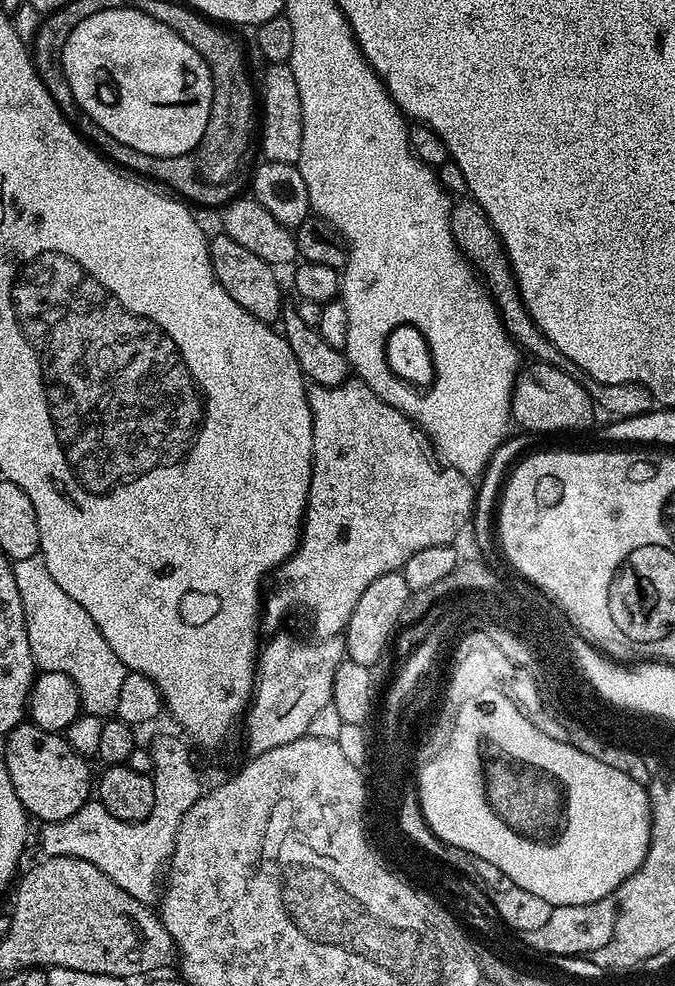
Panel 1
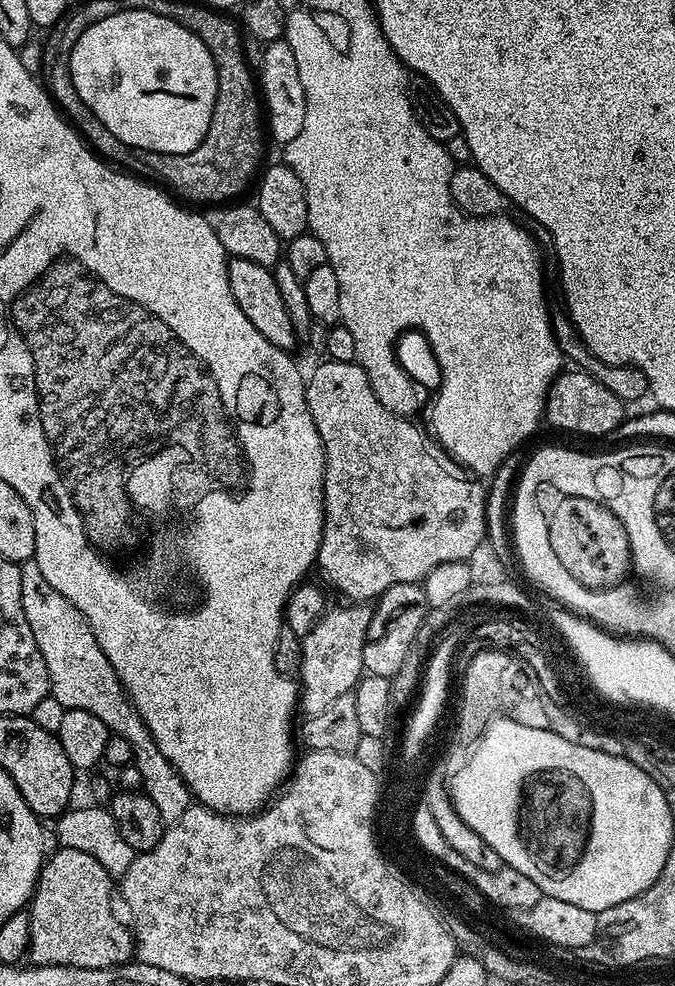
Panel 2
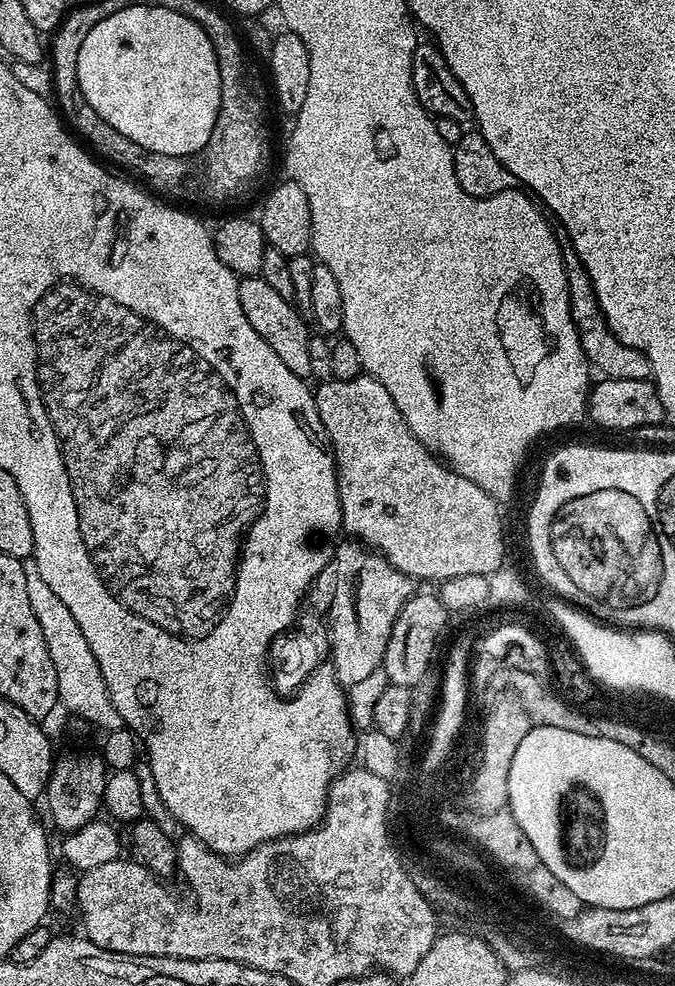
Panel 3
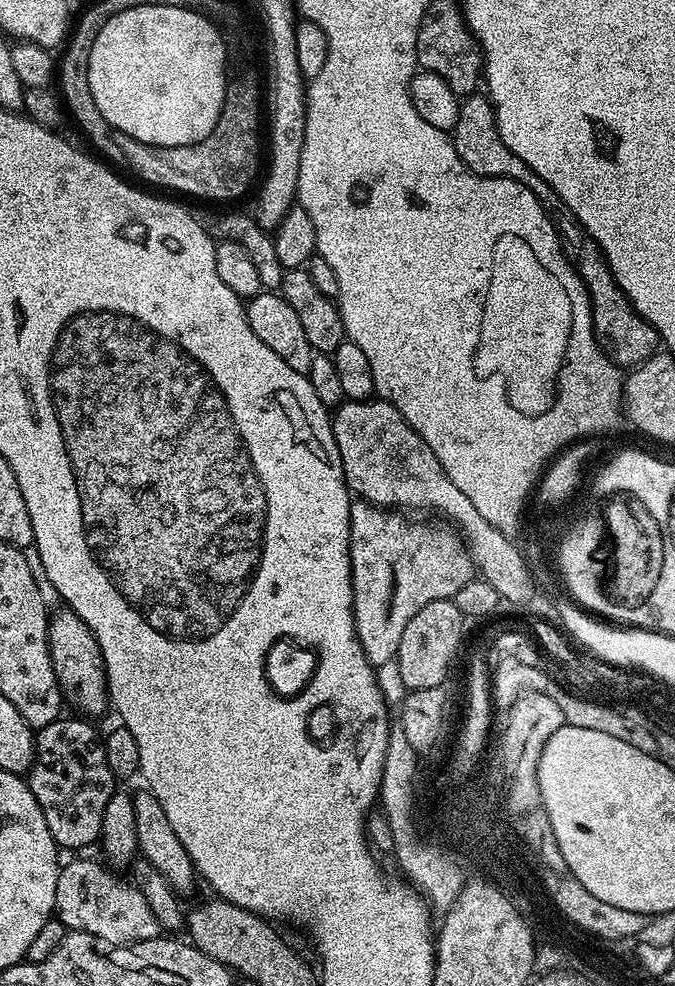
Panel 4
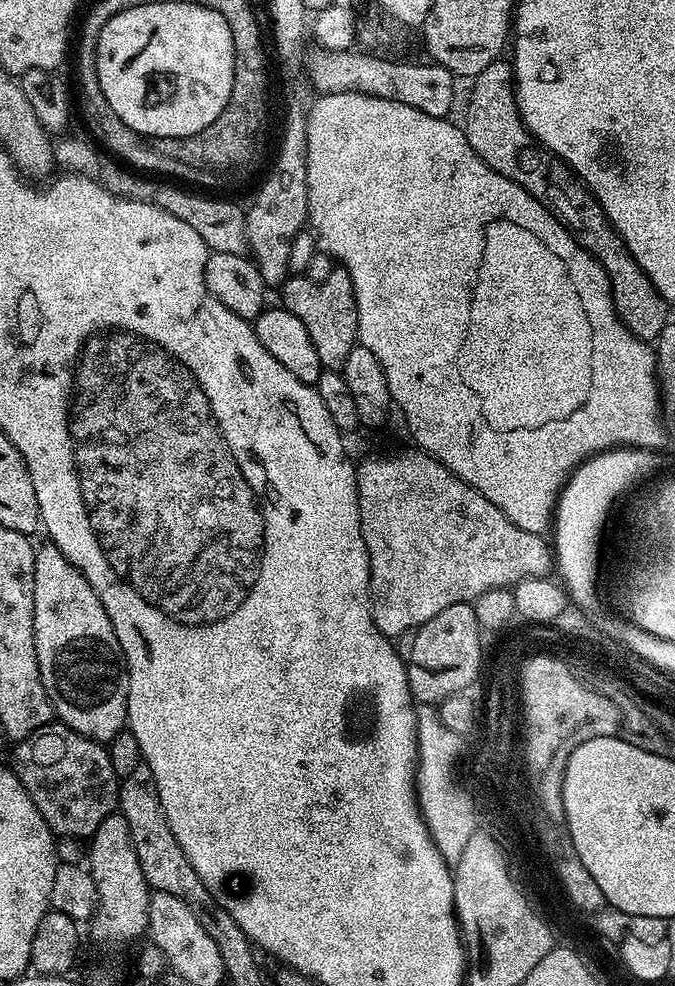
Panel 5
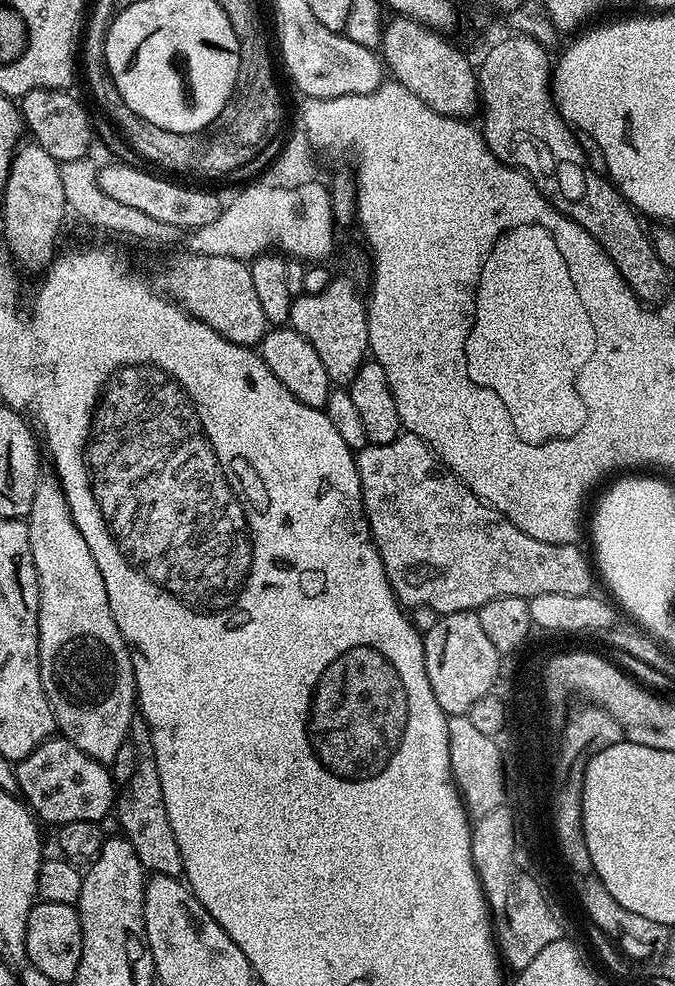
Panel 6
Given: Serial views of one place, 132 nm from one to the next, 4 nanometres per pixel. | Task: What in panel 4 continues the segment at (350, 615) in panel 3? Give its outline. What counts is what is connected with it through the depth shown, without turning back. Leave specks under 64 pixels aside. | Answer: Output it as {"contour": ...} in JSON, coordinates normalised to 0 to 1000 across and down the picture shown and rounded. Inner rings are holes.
{"contour":[[[523,506],[519,513],[519,578],[521,579],[521,622],[524,635],[536,659],[553,675],[587,668],[587,660],[596,651],[596,639],[601,631],[631,615],[631,611],[667,609],[679,598],[702,586],[699,564],[683,541],[658,529],[627,531],[609,527],[609,522],[593,517],[576,517],[569,513],[545,510],[544,507]]]}

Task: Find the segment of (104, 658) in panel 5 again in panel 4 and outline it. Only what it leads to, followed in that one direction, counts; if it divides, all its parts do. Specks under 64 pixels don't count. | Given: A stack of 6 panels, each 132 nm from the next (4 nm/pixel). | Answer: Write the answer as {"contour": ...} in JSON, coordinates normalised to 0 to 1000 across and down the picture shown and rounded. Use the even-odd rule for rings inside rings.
{"contour":[[[93,619],[71,631],[71,654],[77,664],[77,674],[89,701],[102,715],[114,718],[114,723],[126,727],[148,726],[161,721],[160,681],[154,677],[151,659],[127,631],[105,619]]]}

